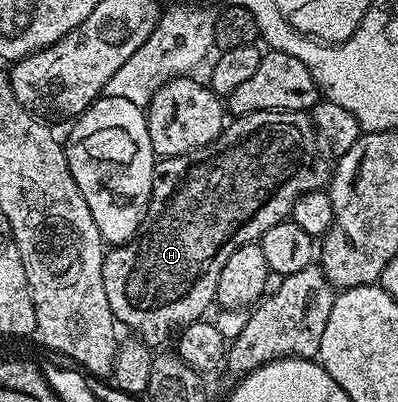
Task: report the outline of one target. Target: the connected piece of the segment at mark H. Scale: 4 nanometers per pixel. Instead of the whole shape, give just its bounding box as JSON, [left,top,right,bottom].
[102,112,332,346]

